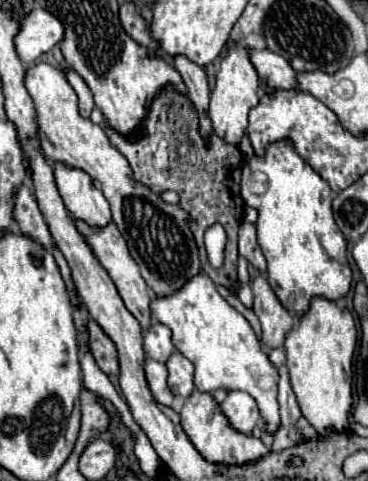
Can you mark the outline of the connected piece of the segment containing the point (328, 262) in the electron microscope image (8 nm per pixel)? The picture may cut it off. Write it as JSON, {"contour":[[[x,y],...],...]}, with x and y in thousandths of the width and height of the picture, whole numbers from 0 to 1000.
{"contour":[[[750,295],[712,328],[679,328],[658,349],[652,403],[668,428],[701,437],[701,507],[728,541],[728,586],[761,632],[799,657],[842,644],[848,620],[924,624],[951,607],[940,495],[902,449],[902,395],[788,304]]]}

